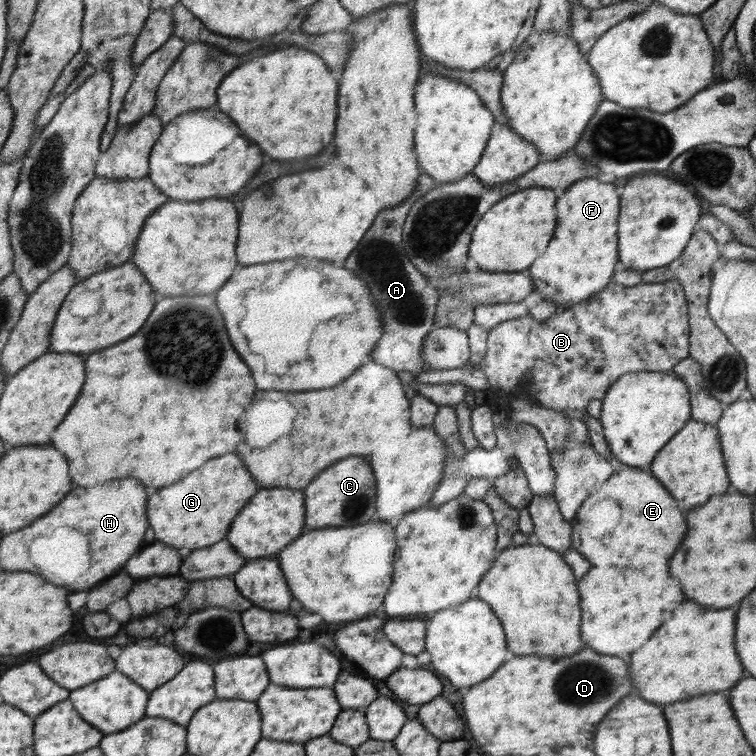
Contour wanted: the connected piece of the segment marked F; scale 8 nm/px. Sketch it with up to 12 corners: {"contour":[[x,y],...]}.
{"contour":[[585,177],[555,200],[525,270],[555,309],[597,296],[618,261],[619,195]]}

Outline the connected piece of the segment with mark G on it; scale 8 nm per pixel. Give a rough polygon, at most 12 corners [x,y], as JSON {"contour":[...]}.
{"contour":[[235,454],[149,498],[173,548],[227,538],[257,484]]}

